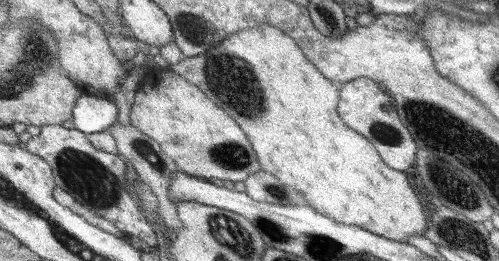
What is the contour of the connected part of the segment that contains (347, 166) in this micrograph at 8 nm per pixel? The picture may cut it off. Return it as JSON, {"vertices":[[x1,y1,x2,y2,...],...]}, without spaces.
{"vertices":[[271,24,231,34,231,40,208,50,199,57,188,57,183,63,172,65,173,72,199,86,213,102,227,110,251,138,262,163,263,171,275,174,283,184,291,186,303,196,307,204,321,214,341,222,361,226,381,236,407,242,409,236,423,236,427,232,430,207,423,207,409,176,391,168,382,155,359,131,347,126,338,111,340,90,336,83,311,64,303,49,286,31]]}

